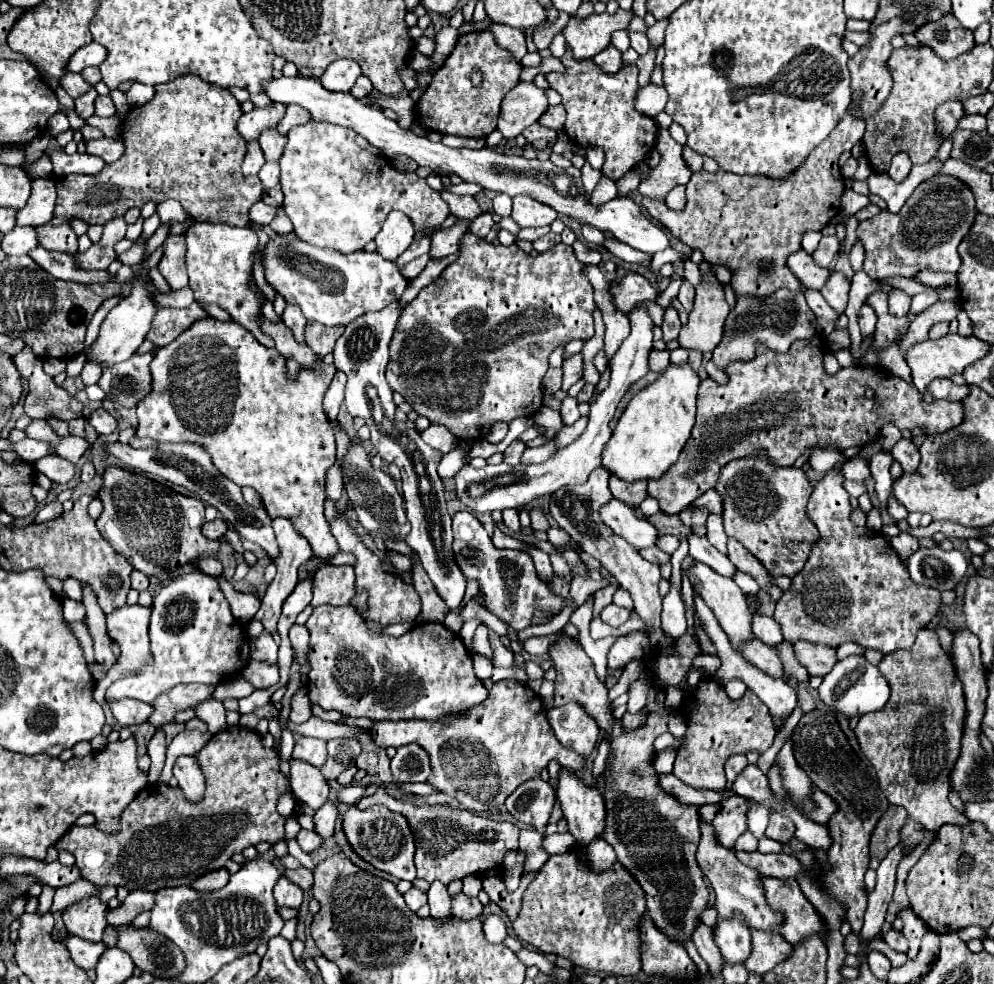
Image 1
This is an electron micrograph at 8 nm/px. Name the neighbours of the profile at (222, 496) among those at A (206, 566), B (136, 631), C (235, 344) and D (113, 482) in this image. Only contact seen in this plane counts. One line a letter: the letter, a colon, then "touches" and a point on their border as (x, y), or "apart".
A: apart
B: apart
C: touches (209, 454)
D: touches (135, 471)

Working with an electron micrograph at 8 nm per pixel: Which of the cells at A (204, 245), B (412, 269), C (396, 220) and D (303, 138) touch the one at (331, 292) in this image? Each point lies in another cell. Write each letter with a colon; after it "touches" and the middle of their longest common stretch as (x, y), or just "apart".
A: touches (253, 253)
B: touches (402, 274)
C: touches (384, 258)
D: touches (326, 246)

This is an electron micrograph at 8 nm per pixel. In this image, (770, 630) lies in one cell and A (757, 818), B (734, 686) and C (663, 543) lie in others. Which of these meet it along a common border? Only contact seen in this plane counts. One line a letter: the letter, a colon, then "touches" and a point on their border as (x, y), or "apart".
A: apart
B: apart
C: apart

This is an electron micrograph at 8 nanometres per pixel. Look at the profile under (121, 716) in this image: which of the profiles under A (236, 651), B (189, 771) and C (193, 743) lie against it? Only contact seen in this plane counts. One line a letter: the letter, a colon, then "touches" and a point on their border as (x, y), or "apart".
A: touches (130, 698)
B: apart
C: apart

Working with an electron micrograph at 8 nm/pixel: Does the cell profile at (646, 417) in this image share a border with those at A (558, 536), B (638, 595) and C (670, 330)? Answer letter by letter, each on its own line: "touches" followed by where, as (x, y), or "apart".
A: apart
B: touches (606, 471)
C: apart

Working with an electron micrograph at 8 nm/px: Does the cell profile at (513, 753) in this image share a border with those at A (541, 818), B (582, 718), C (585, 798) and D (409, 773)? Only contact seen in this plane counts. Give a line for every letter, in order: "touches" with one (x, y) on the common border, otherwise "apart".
A: touches (518, 786)
B: touches (557, 738)
C: touches (568, 770)
D: touches (425, 750)

